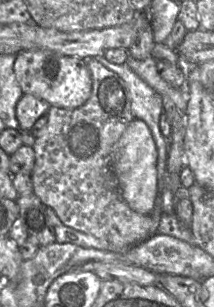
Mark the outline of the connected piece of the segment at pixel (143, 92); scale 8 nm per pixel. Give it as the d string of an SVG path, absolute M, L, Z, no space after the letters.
M104 56L94 58L124 81L129 92L134 118L141 119L149 127L157 148L158 194L159 192L163 194L165 189L168 138L163 136L159 127L160 115L163 112L161 96L143 81L127 63L114 64L109 62Z

